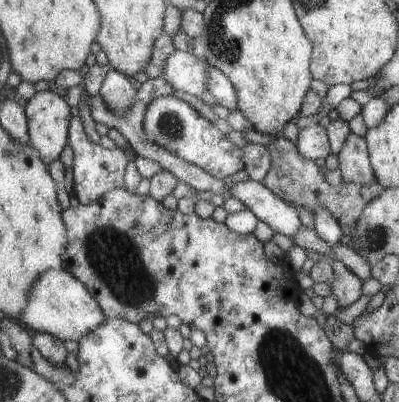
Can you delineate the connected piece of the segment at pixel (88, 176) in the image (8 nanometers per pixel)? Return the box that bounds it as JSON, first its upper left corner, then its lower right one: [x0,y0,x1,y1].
[69,116,126,204]

